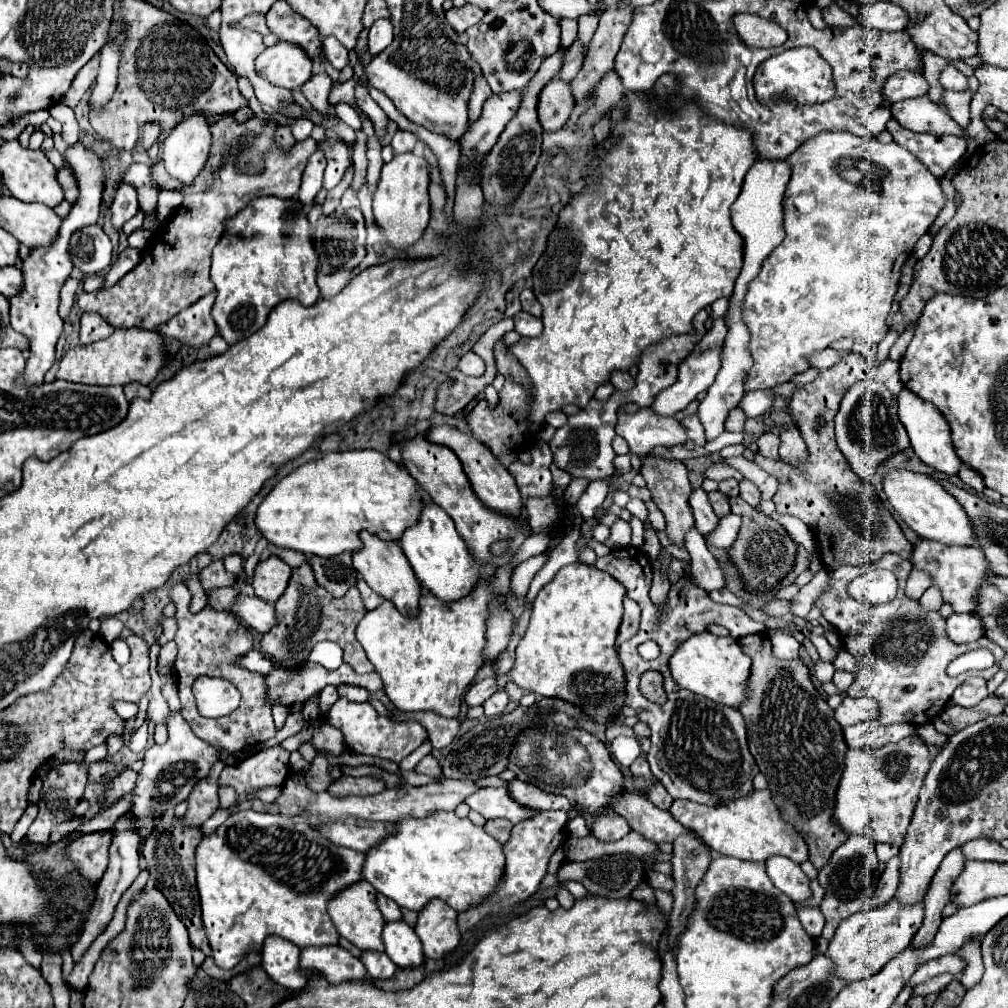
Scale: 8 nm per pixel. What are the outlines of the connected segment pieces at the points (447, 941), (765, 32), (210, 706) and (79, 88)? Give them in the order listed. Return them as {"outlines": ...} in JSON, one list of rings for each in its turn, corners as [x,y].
{"outlines":[[[[434,900],[422,914],[418,914],[416,934],[424,944],[426,958],[440,960],[460,944],[458,912],[442,900]]],[[[736,14],[732,18],[734,30],[748,48],[772,48],[788,40],[786,30],[772,20],[754,14]]],[[[202,676],[194,682],[194,696],[202,716],[224,716],[238,708],[240,694],[224,678]]],[[[94,56],[74,78],[70,90],[66,92],[66,96],[62,98],[62,102],[70,108],[76,108],[76,104],[80,102],[80,98],[90,90],[90,86],[94,84],[96,80],[96,74],[98,74],[98,56]]]]}

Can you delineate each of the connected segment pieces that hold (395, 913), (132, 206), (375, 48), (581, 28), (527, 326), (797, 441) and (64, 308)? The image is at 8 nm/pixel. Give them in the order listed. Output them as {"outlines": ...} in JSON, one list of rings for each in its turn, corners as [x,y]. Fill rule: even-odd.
{"outlines":[[[[378,894],[378,908],[382,910],[386,922],[396,922],[396,920],[402,920],[402,912],[398,908],[396,902],[390,902],[390,898]]],[[[122,182],[116,190],[114,204],[112,204],[112,224],[116,230],[122,228],[126,220],[130,220],[138,212],[138,192],[134,184]]],[[[378,20],[372,24],[368,32],[368,48],[370,54],[380,54],[392,42],[392,24],[390,20]]],[[[594,16],[594,18],[578,18],[578,40],[582,44],[588,44],[594,30],[596,30],[596,24],[598,24],[598,18],[600,16]]],[[[518,312],[512,320],[514,320],[514,330],[520,336],[538,336],[542,332],[542,320],[534,318],[528,312]]],[[[780,426],[780,458],[790,464],[806,462],[806,444],[802,442],[796,426]]],[[[68,278],[64,282],[64,286],[60,288],[60,318],[62,320],[68,320],[68,316],[70,316],[70,308],[74,304],[74,294],[78,290],[78,284],[80,284],[78,280]]]]}

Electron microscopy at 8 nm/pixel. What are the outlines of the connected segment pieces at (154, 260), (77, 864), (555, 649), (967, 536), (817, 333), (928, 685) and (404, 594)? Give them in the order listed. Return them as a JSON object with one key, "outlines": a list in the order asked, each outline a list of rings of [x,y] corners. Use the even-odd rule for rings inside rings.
{"outlines":[[[[232,116],[218,118],[210,124],[210,132],[210,158],[198,176],[198,182],[182,190],[184,204],[172,214],[170,226],[162,230],[162,234],[154,234],[150,242],[152,246],[146,248],[140,264],[112,288],[92,294],[80,292],[80,310],[102,314],[102,318],[106,318],[106,322],[114,328],[136,326],[150,330],[170,320],[182,308],[192,306],[198,298],[202,298],[202,294],[210,294],[214,290],[214,284],[210,280],[210,256],[214,246],[220,242],[220,236],[224,234],[224,220],[236,216],[248,206],[250,200],[264,194],[276,198],[294,198],[300,186],[302,170],[308,162],[306,158],[310,158],[310,154],[316,150],[316,142],[312,138],[306,138],[304,142],[296,142],[290,152],[280,152],[272,140],[274,124],[266,124],[260,118],[252,118],[246,124],[236,124]],[[244,146],[256,146],[266,154],[266,166],[262,174],[236,174],[234,154]],[[190,270],[194,276],[186,276]]],[[[114,830],[92,832],[76,838],[66,846],[66,858],[74,864],[74,870],[92,886],[96,886],[108,868],[108,848],[112,844]]],[[[576,562],[560,568],[556,576],[538,592],[534,600],[530,626],[516,648],[516,662],[510,674],[497,676],[500,677],[500,680],[497,680],[499,691],[504,690],[511,680],[526,692],[566,700],[578,706],[596,724],[604,724],[604,726],[608,726],[616,716],[622,716],[622,708],[626,706],[624,704],[626,678],[616,650],[616,636],[624,612],[622,608],[624,594],[626,590],[622,588],[622,584],[614,582],[614,578],[610,578],[608,574],[602,574],[602,570],[596,570],[596,566],[586,566],[582,562]]],[[[892,470],[884,478],[884,492],[892,508],[902,516],[902,520],[922,538],[936,540],[946,546],[976,546],[976,532],[962,504],[944,490],[944,486],[926,474],[916,474],[910,470]]],[[[844,130],[822,132],[808,138],[794,154],[790,154],[788,162],[792,178],[784,196],[786,238],[762,262],[758,276],[748,284],[742,304],[742,320],[750,330],[748,350],[754,360],[744,378],[744,392],[788,382],[794,374],[808,370],[806,356],[828,348],[834,340],[844,336],[878,344],[888,334],[886,318],[898,290],[900,268],[912,254],[914,244],[928,232],[946,204],[940,180],[896,142],[880,144],[872,136],[860,138]],[[842,158],[874,162],[880,168],[876,190],[840,178],[836,166]]],[[[884,554],[878,562],[868,564],[868,566],[840,566],[838,570],[830,572],[828,590],[824,594],[820,594],[820,598],[814,602],[814,606],[824,608],[822,616],[838,630],[844,650],[848,650],[858,660],[858,664],[862,666],[862,672],[856,674],[852,686],[848,688],[848,696],[872,696],[874,700],[878,700],[880,720],[886,722],[886,724],[910,722],[914,726],[920,726],[920,724],[932,722],[946,708],[946,704],[950,702],[952,692],[962,684],[964,676],[950,678],[946,674],[946,668],[954,658],[958,658],[960,654],[966,654],[966,652],[970,652],[974,648],[984,646],[990,652],[994,652],[994,656],[998,656],[998,662],[1000,662],[1000,658],[1004,656],[1004,650],[998,644],[994,644],[992,640],[988,640],[988,638],[982,638],[982,640],[972,642],[972,644],[954,644],[946,636],[946,618],[938,610],[924,610],[918,600],[912,600],[912,598],[908,598],[904,594],[906,578],[908,578],[910,572],[912,572],[912,562],[904,560],[898,554]],[[876,568],[888,568],[898,576],[898,582],[900,582],[898,596],[892,602],[880,604],[880,606],[866,606],[866,604],[860,604],[858,600],[854,600],[852,596],[848,596],[848,592],[846,592],[848,582],[858,578],[860,574],[866,574],[866,572],[876,570]]],[[[362,532],[360,534],[362,542],[364,542],[364,550],[360,550],[358,554],[354,554],[354,568],[362,574],[362,578],[366,580],[366,584],[380,596],[384,596],[386,600],[394,602],[394,606],[400,610],[400,614],[404,616],[416,616],[418,614],[418,600],[420,600],[420,582],[414,576],[400,544],[396,542],[382,542],[378,538],[374,538],[374,534],[370,532]]]]}

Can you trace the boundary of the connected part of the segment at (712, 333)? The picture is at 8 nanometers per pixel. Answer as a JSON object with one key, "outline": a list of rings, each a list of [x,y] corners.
{"outline":[[[726,318],[714,322],[714,326],[708,330],[708,334],[702,338],[702,342],[694,348],[694,352],[704,350],[704,348],[710,348],[712,344],[722,344],[722,340],[726,338],[726,332],[728,332],[728,322],[726,322]]]}

